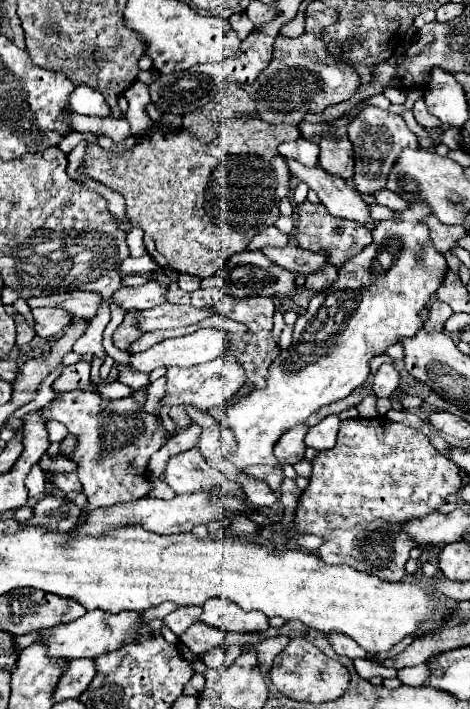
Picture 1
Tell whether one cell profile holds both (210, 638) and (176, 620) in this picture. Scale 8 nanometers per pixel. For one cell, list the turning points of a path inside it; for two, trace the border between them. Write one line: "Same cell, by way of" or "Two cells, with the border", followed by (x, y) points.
Two cells, with the border (179, 636), (186, 629), (188, 629), (188, 627), (191, 627), (194, 623), (200, 621)

